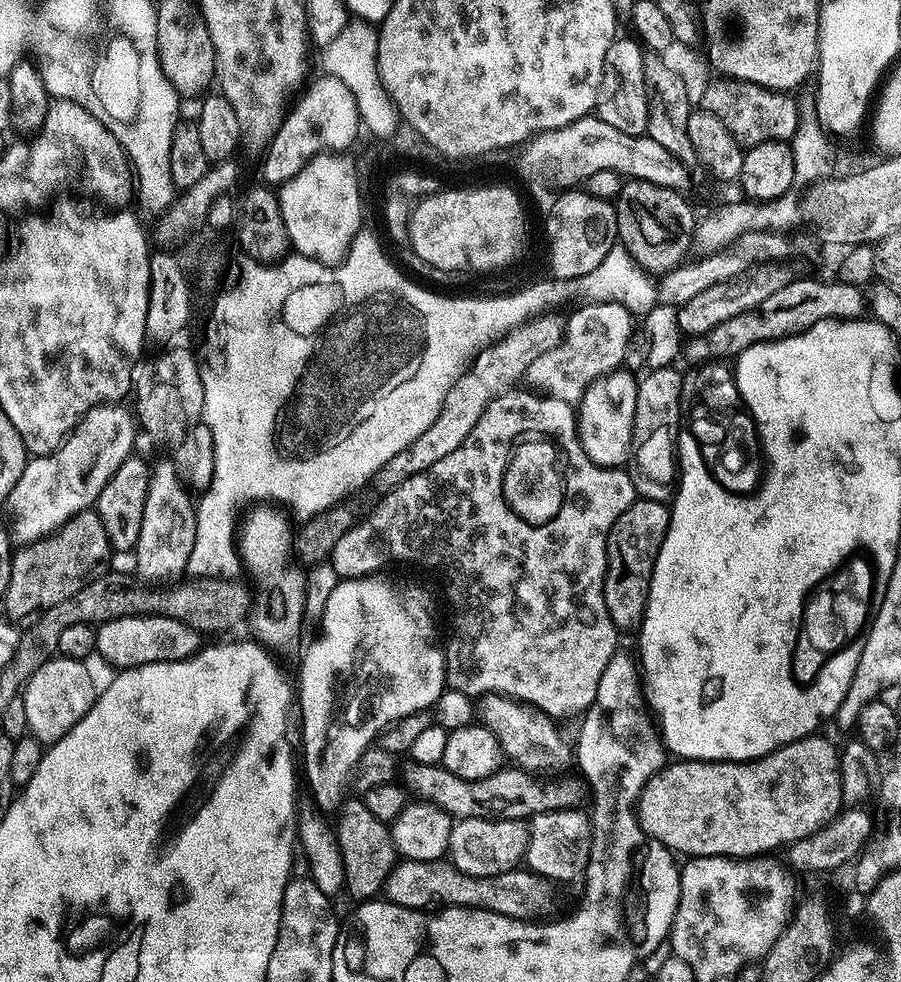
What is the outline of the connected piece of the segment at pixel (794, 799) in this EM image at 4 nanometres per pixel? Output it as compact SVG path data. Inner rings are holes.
M821 734L805 736L802 740L796 740L792 744L787 744L768 756L763 756L757 760L741 762L739 760L681 760L665 763L660 771L656 772L648 780L643 781L640 792L640 801L634 804L636 819L640 821L640 829L645 834L652 836L662 846L666 846L669 852L679 854L684 858L694 856L734 856L737 858L755 858L765 854L775 853L775 848L779 844L790 846L796 840L806 838L810 834L817 832L819 828L825 828L832 823L842 811L844 795L842 794L842 782L840 781L840 757L838 748L835 748L826 737Z

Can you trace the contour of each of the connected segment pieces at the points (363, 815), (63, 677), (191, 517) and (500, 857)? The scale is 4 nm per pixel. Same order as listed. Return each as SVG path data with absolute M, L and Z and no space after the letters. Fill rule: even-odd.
M348 798L335 813L334 827L344 863L346 892L349 892L356 902L379 897L384 891L384 883L388 880L389 872L398 863L398 853L392 841L389 825L374 818L374 814L366 810L363 799Z
M53 658L38 666L38 670L34 670L28 683L24 685L22 695L26 706L28 732L41 744L51 746L58 743L67 732L74 730L77 722L88 713L90 706L96 701L98 684L92 681L88 666L82 660Z
M162 460L162 463L152 468L141 533L138 534L138 542L132 551L135 573L143 583L166 582L187 571L194 539L197 538L197 507L186 491L188 490L171 461Z
M456 820L452 826L447 855L456 868L471 876L493 876L510 872L519 869L528 855L529 833L529 825L523 820Z

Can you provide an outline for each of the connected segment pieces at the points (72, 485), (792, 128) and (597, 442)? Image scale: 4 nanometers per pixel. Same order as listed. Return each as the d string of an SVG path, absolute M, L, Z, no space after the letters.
M119 403L99 404L97 408L90 409L76 423L76 427L72 429L60 447L53 450L49 456L32 456L29 459L28 465L22 470L22 478L14 482L14 490L10 490L7 500L2 504L5 514L8 515L7 531L17 545L31 544L34 540L59 532L67 520L74 518L74 514L89 511L95 505L106 482L110 482L118 466L122 466L122 462L127 460L133 451L132 443L136 440L136 432L138 436L138 424L133 413L129 409L127 412L126 409L120 407L124 406Z
M716 78L713 84L704 88L700 96L699 107L703 111L714 114L737 138L748 136L749 145L761 144L766 140L791 141L796 135L802 120L791 95L774 88L763 88L758 84L751 84L745 80L731 78Z
M613 370L599 376L578 401L576 431L585 454L594 463L604 468L619 468L629 463L634 452L632 431L634 430L634 410L636 409L637 377L625 370Z

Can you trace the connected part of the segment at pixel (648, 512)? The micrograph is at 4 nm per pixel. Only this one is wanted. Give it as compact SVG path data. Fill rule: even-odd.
M638 498L616 519L612 529L608 531L608 565L604 575L604 597L606 610L617 630L636 630L644 621L654 562L666 538L669 515L670 508L667 503L659 504L656 500Z

